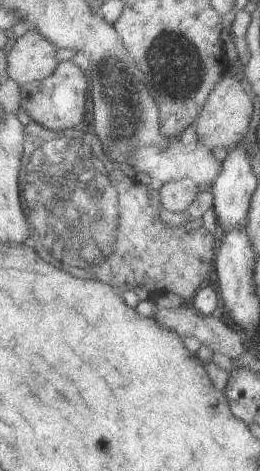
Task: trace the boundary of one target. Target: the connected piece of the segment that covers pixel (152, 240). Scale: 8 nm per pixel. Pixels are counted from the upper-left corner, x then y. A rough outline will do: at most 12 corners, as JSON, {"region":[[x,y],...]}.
{"region":[[108,161],[122,216],[118,249],[86,269],[119,294],[187,302],[218,249],[202,224],[163,225],[160,190]]}

